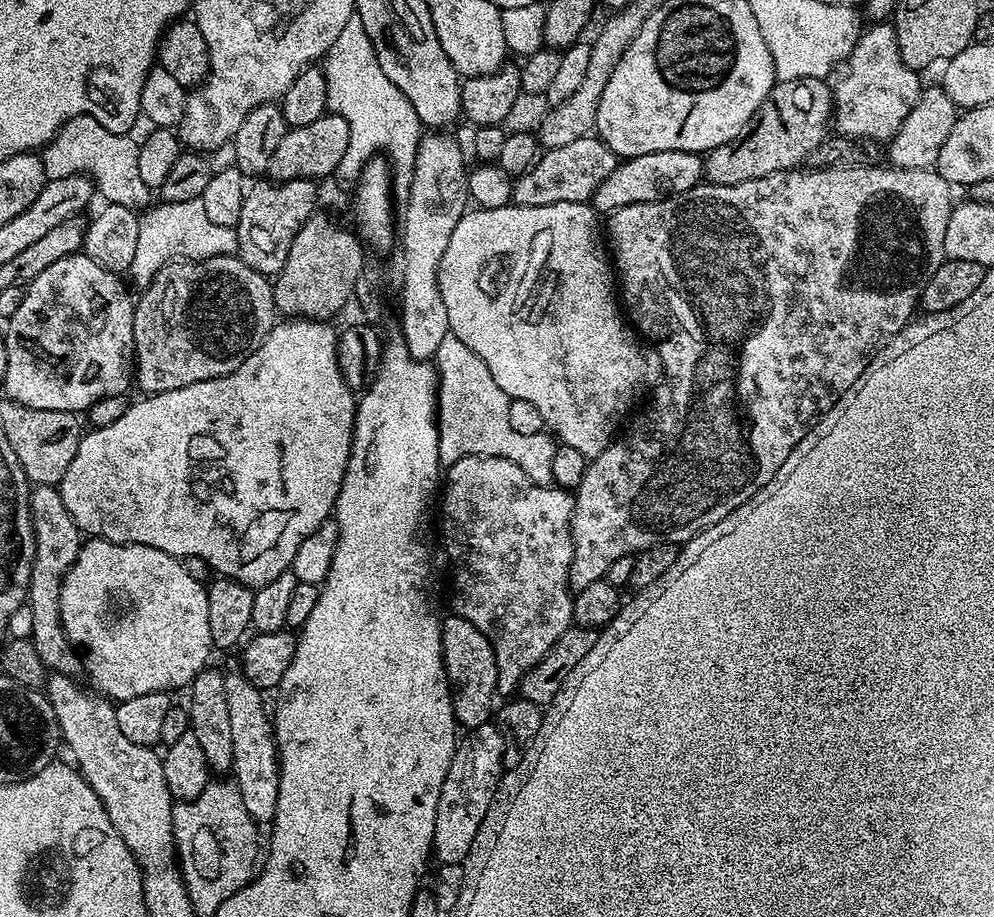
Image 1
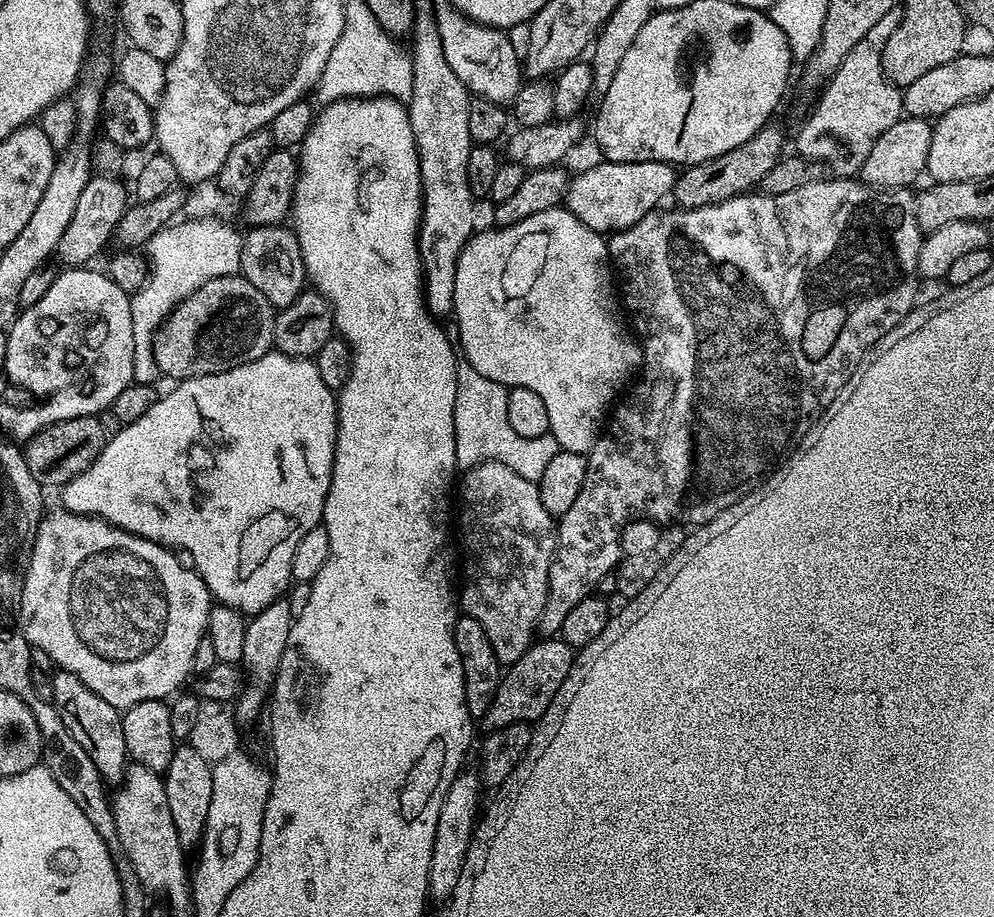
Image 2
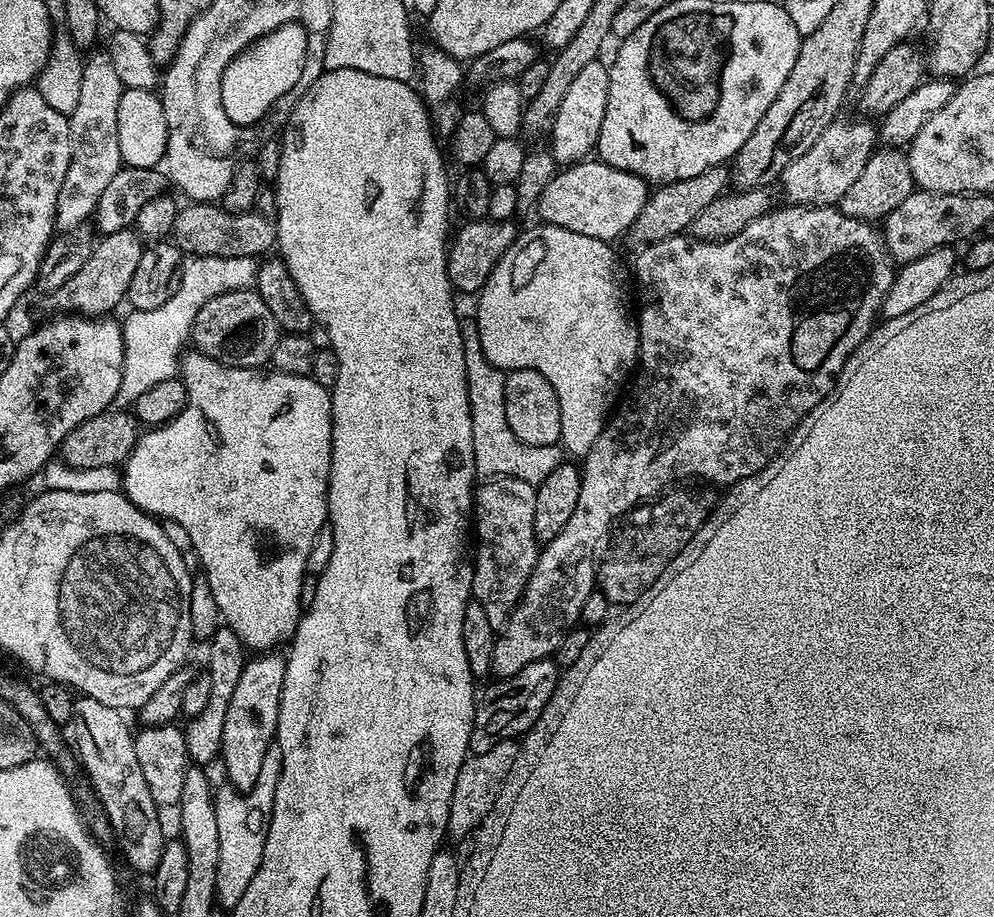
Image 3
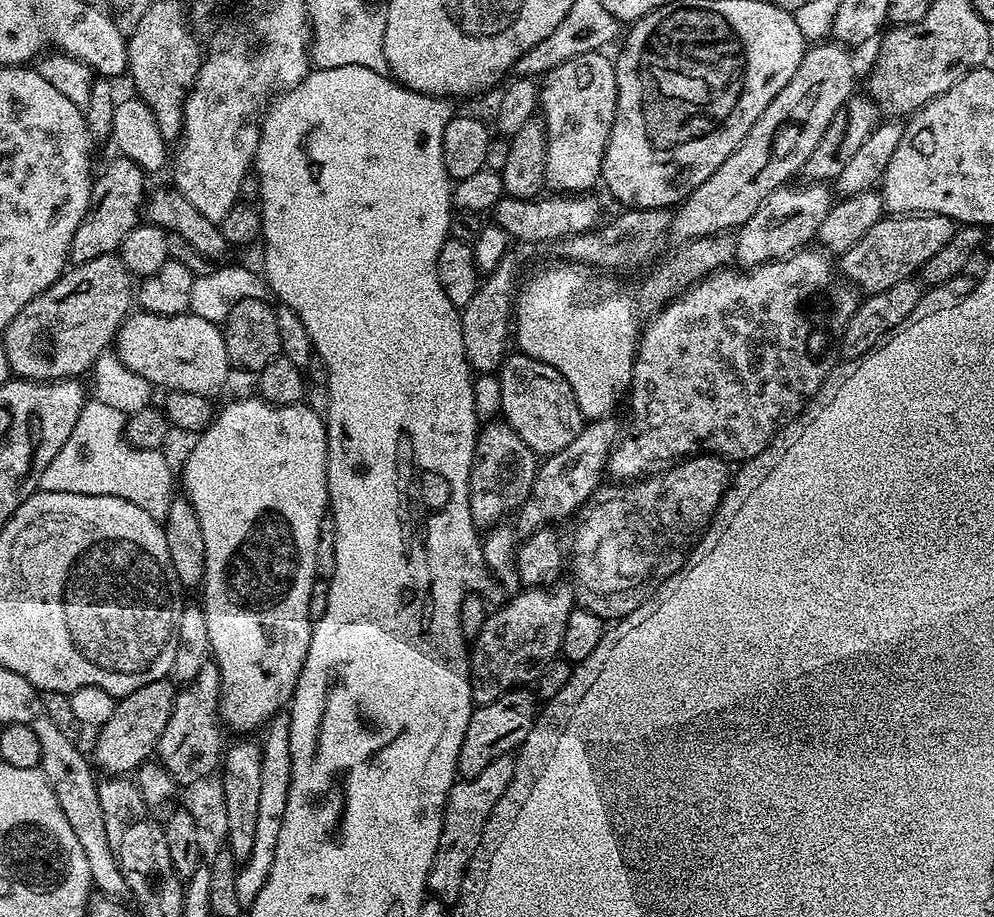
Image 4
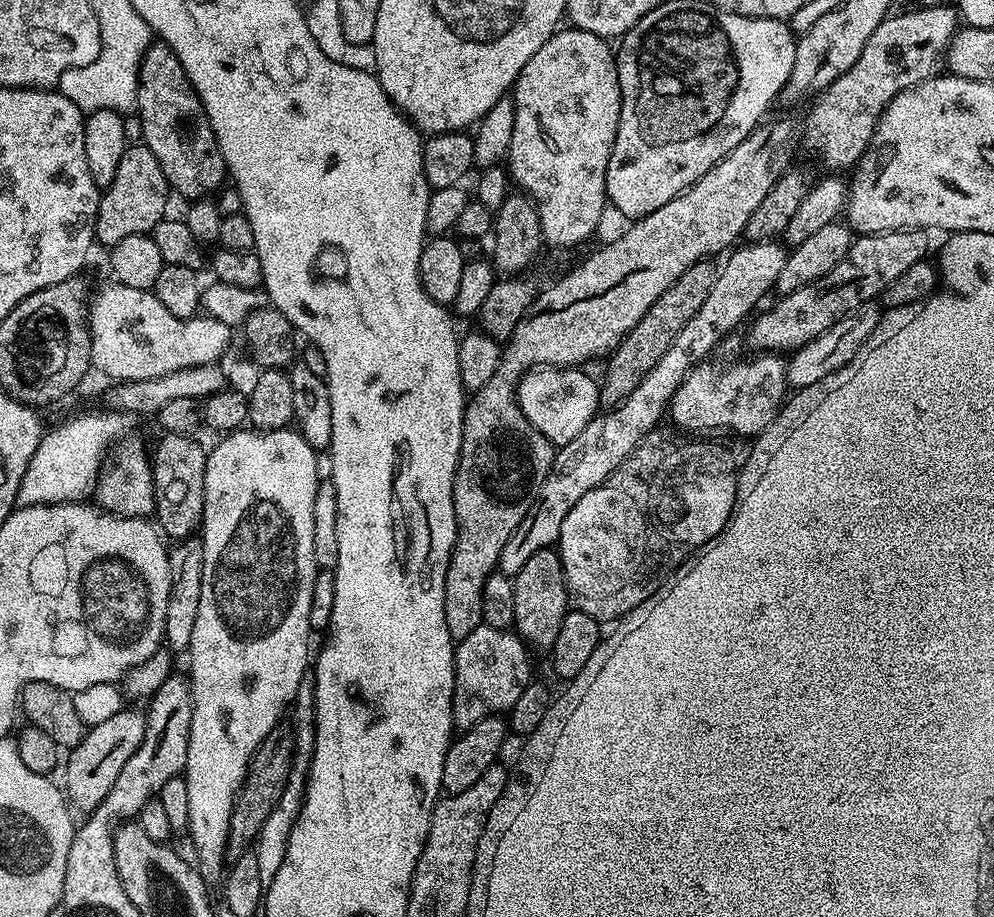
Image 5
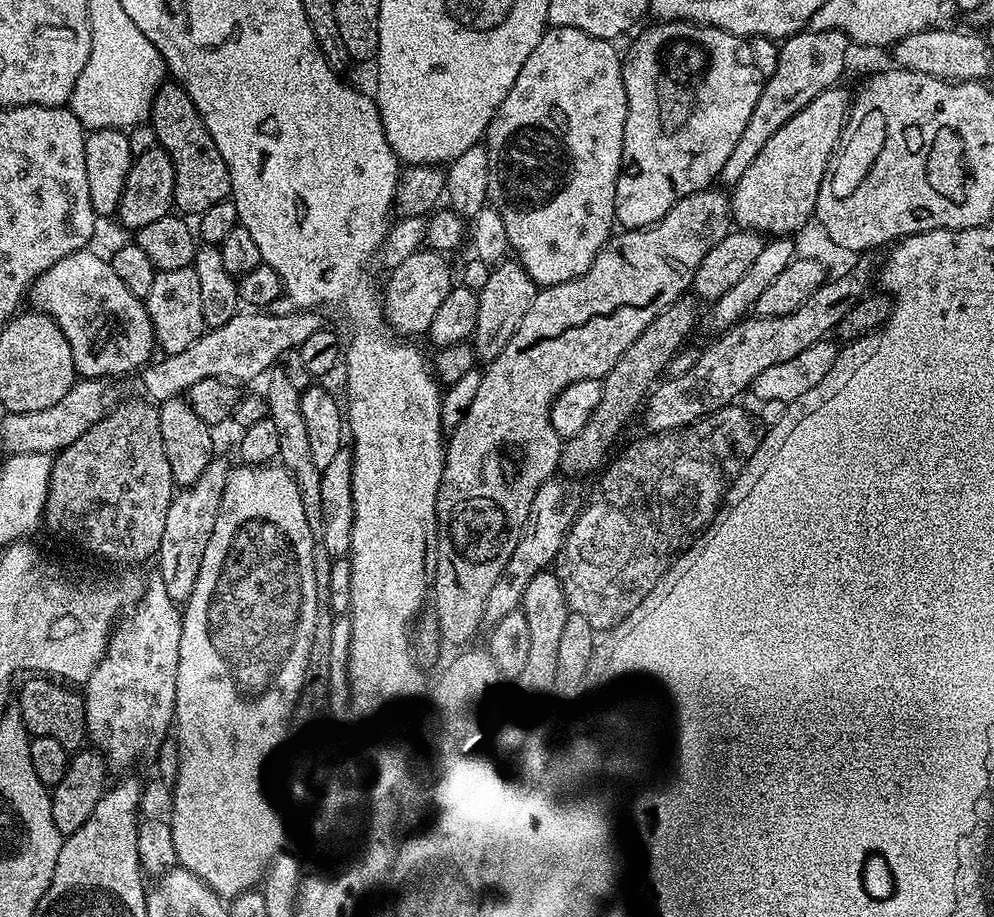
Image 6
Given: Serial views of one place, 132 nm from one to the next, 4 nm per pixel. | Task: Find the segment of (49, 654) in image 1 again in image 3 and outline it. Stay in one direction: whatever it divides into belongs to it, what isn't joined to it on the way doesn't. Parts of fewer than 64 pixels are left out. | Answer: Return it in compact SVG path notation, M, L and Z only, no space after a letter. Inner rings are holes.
M80 696L72 701L70 731L76 735L76 752L100 799L97 800L99 807L104 809L115 839L120 839L125 862L136 872L151 874L158 866L158 858L162 858L166 835L160 825L161 809L156 807L154 798L150 798L146 777L134 754L133 729L128 729L124 716L119 708L111 708L89 696Z

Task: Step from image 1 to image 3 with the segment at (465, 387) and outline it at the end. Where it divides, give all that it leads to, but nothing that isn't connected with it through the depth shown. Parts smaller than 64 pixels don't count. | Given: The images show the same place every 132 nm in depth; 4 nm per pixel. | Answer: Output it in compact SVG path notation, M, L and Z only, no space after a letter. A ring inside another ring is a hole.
M468 326L462 331L462 346L466 358L466 378L468 379L468 401L470 402L470 430L474 438L474 466L480 478L509 476L532 485L546 482L546 477L560 464L565 463L566 453L560 444L550 446L530 446L522 442L510 430L510 422L506 422L506 406L504 405L503 368L495 368L482 354L480 339L475 327Z

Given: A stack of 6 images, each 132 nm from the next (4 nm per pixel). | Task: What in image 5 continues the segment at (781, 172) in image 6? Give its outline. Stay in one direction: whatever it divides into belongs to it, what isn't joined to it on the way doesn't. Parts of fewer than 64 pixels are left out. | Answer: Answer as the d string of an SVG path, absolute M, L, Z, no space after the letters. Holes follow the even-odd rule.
M943 3L933 8L917 8L917 12L889 15L870 34L866 50L858 54L858 62L815 97L816 105L808 121L802 124L802 132L808 135L809 146L820 151L828 170L851 169L859 164L888 103L900 92L932 79L941 71L948 46L958 31L958 13L955 7L947 8Z

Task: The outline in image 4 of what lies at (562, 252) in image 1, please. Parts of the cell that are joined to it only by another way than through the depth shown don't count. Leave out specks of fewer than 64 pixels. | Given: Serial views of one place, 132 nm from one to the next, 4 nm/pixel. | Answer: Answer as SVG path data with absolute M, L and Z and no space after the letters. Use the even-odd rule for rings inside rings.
M567 262L553 263L553 268L544 268L541 272L536 272L528 281L519 285L518 291L514 296L514 344L516 344L523 355L546 362L550 366L554 366L554 370L558 370L562 374L562 378L566 378L566 382L570 382L570 386L574 390L574 398L580 407L580 414L585 421L603 420L609 415L608 412L616 404L616 399L620 395L629 391L632 383L632 363L636 361L636 345L638 343L638 324L636 328L637 317L634 315L634 300L631 295L627 296L618 285L612 280L603 280L603 275L597 274L593 269L588 268L585 264L570 264Z

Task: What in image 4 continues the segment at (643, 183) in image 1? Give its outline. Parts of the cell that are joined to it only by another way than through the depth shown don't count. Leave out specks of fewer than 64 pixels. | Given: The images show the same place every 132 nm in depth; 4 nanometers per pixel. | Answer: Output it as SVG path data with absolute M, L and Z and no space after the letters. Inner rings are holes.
M552 194L549 200L537 198L520 200L517 196L504 196L491 208L491 219L513 240L524 244L547 245L558 238L582 234L596 227L600 216L600 204L592 194Z

